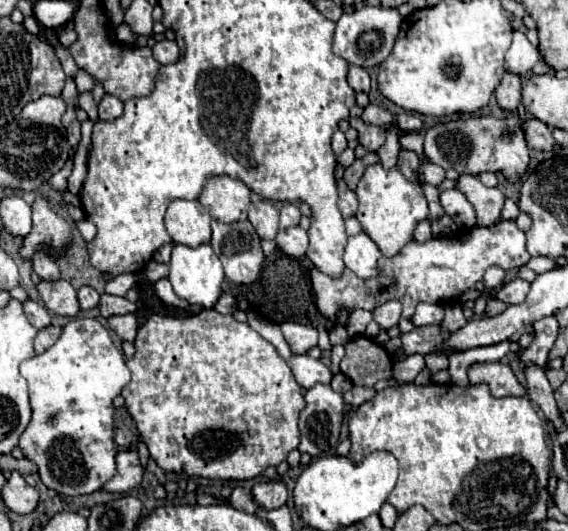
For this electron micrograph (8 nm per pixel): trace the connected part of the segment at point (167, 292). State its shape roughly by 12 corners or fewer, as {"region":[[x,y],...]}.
{"region":[[167,279],[155,283],[163,303],[189,309],[189,303],[173,293]]}

